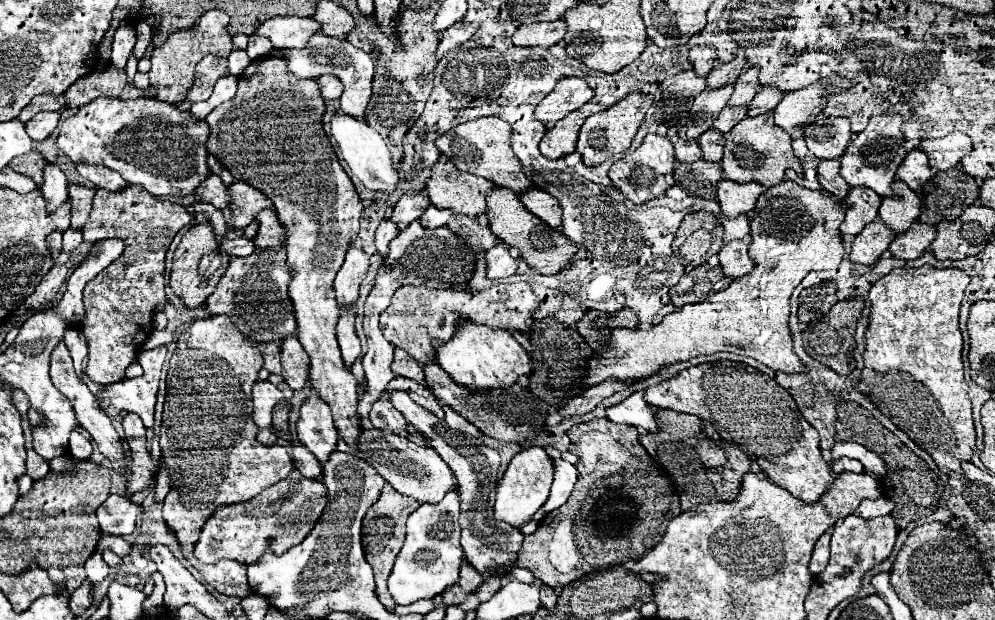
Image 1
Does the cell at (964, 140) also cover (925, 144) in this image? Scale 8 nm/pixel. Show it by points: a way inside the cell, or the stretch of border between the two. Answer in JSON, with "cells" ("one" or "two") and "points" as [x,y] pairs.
{"cells":"one","points":[[944,145]]}

